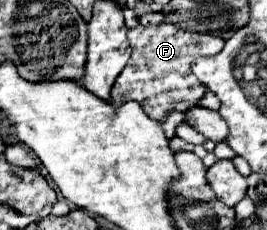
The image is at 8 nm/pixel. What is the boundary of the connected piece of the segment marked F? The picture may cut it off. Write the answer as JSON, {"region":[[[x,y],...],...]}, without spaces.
{"region":[[[173,23],[129,29],[127,37],[132,48],[130,61],[118,75],[110,103],[122,105],[126,101],[138,101],[144,113],[156,121],[164,119],[170,111],[186,111],[198,105],[198,99],[206,93],[196,75],[190,73],[190,63],[200,55],[216,55],[224,47],[224,39],[210,33],[190,33],[180,30]]]}

